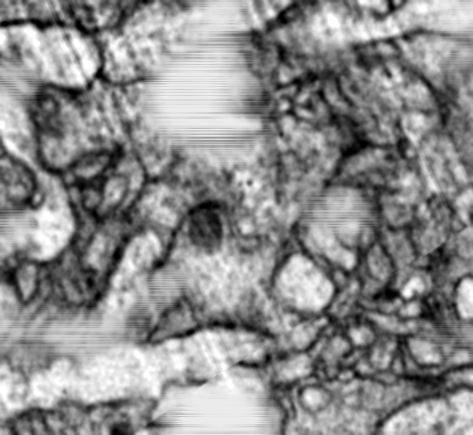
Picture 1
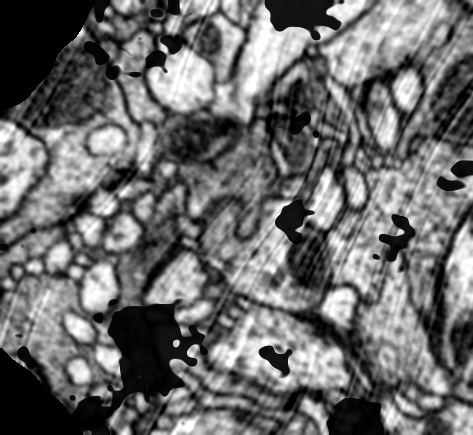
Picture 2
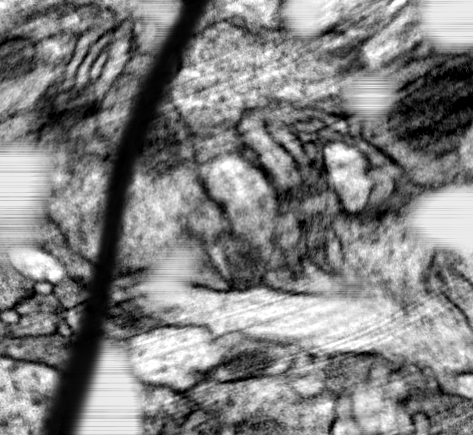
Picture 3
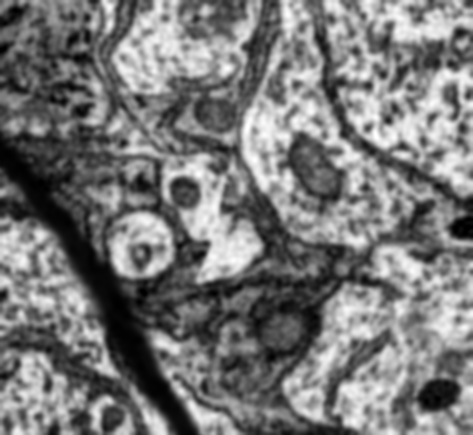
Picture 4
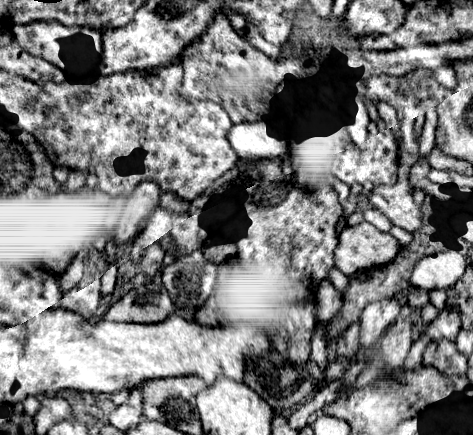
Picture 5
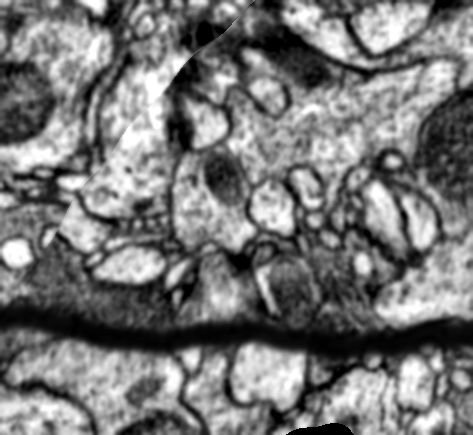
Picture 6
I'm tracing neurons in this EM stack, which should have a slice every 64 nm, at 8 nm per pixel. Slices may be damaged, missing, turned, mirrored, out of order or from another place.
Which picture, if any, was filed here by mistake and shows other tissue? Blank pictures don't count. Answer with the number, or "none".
4

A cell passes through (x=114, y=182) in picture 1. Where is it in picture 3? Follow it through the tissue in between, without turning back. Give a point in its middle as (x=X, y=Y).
(x=282, y=135)

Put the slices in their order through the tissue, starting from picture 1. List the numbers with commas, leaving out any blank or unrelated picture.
1, 3, 5, 2, 6

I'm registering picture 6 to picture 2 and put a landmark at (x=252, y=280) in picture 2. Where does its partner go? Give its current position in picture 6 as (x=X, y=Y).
(x=187, y=221)

